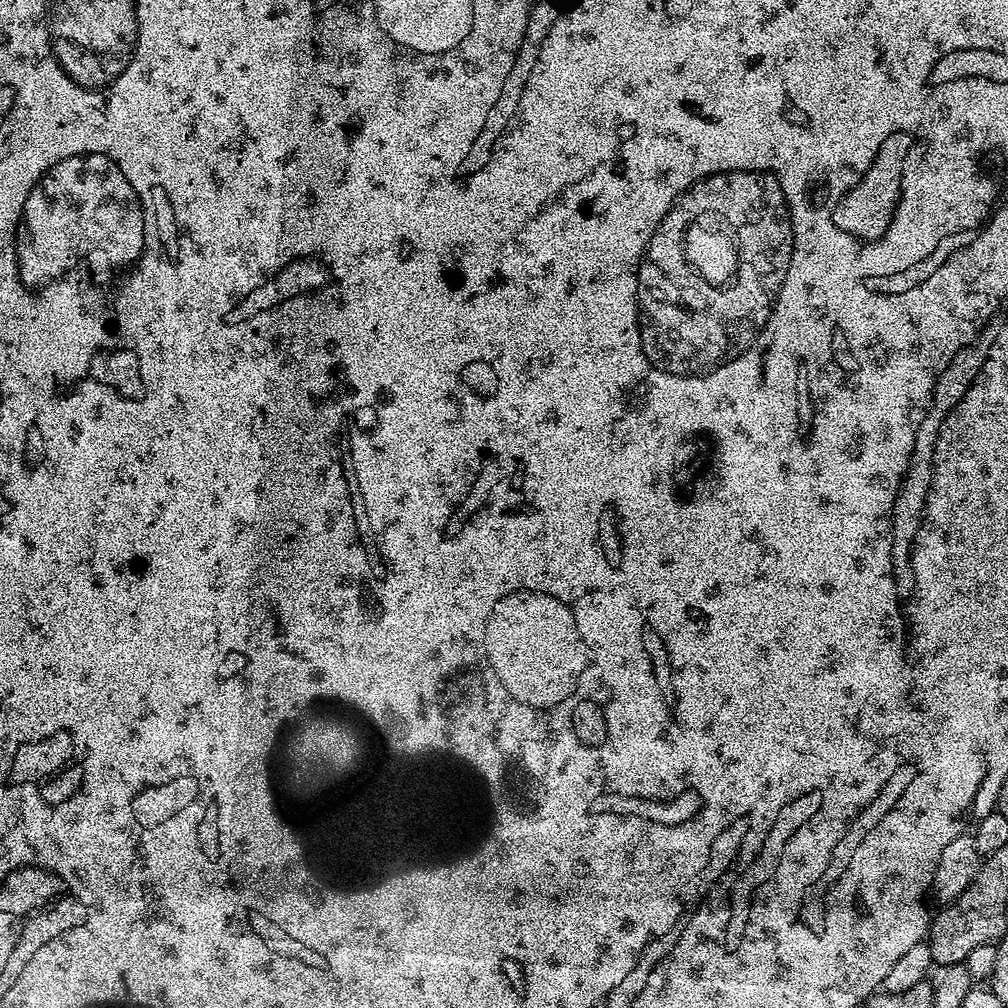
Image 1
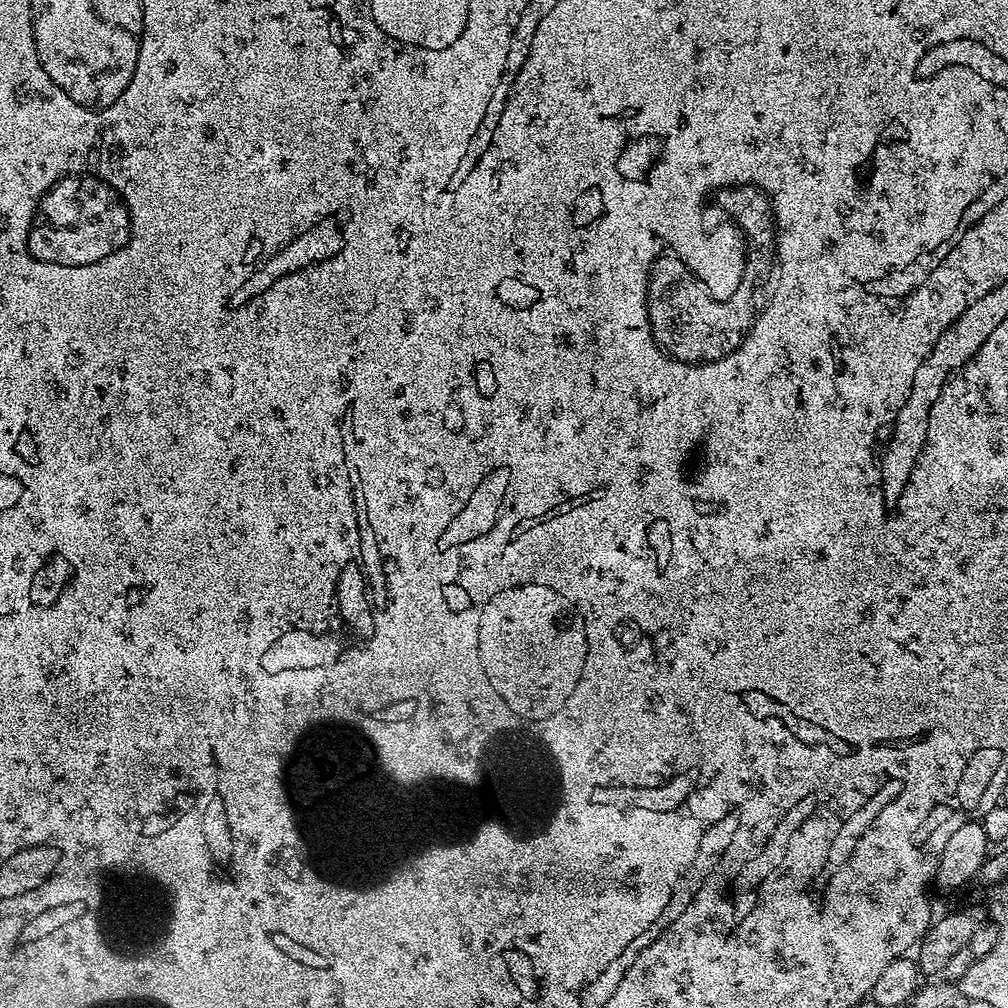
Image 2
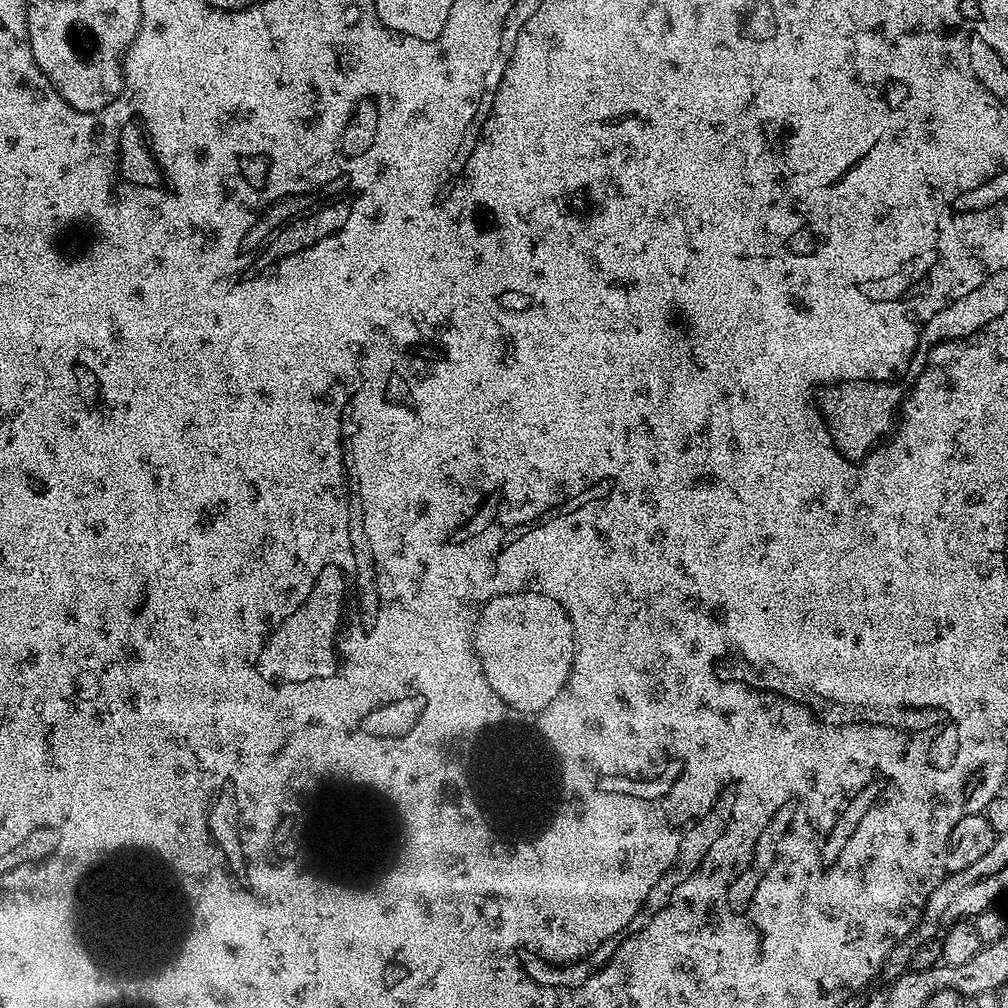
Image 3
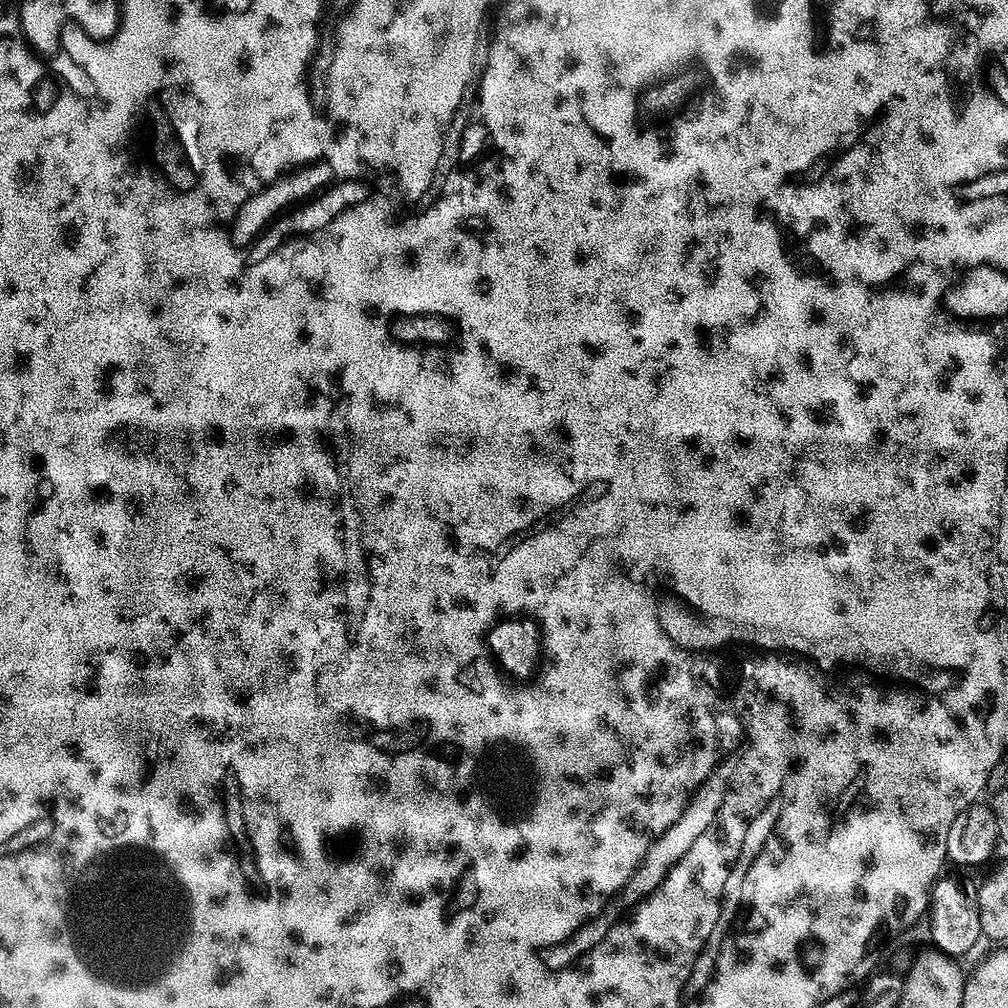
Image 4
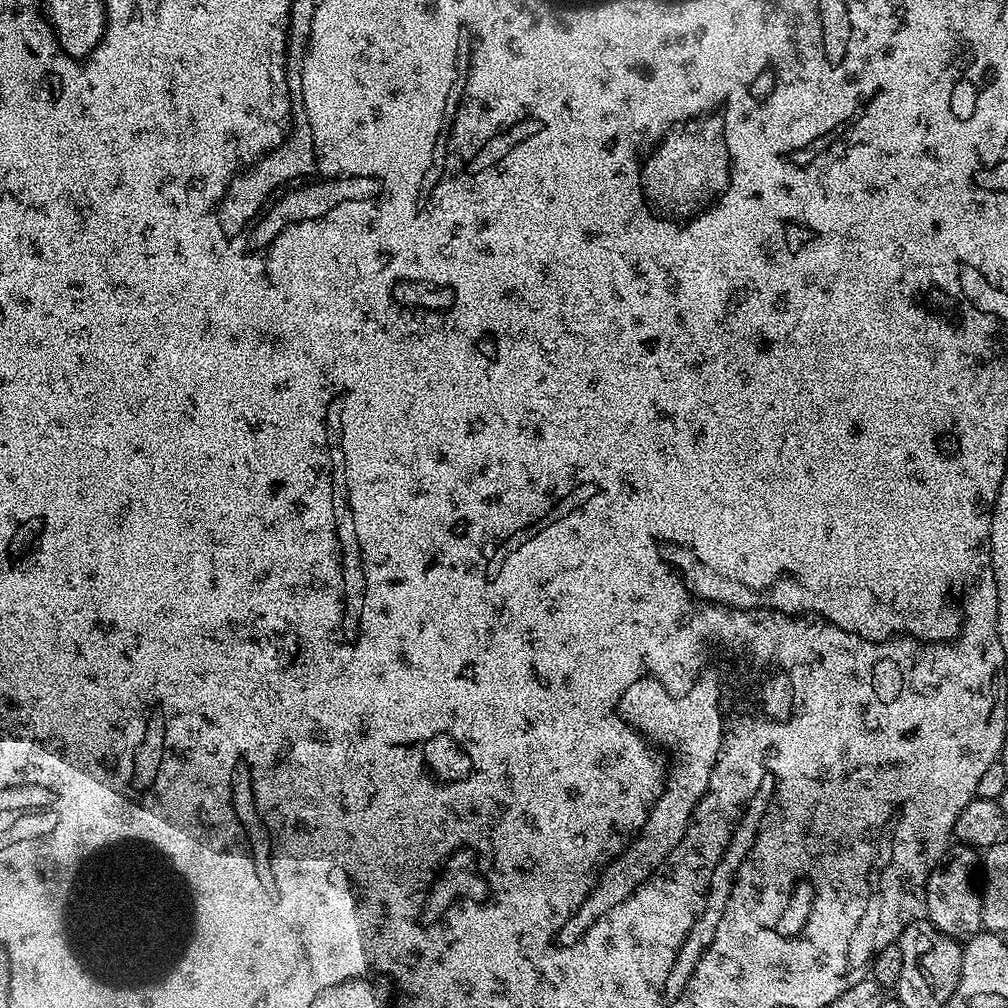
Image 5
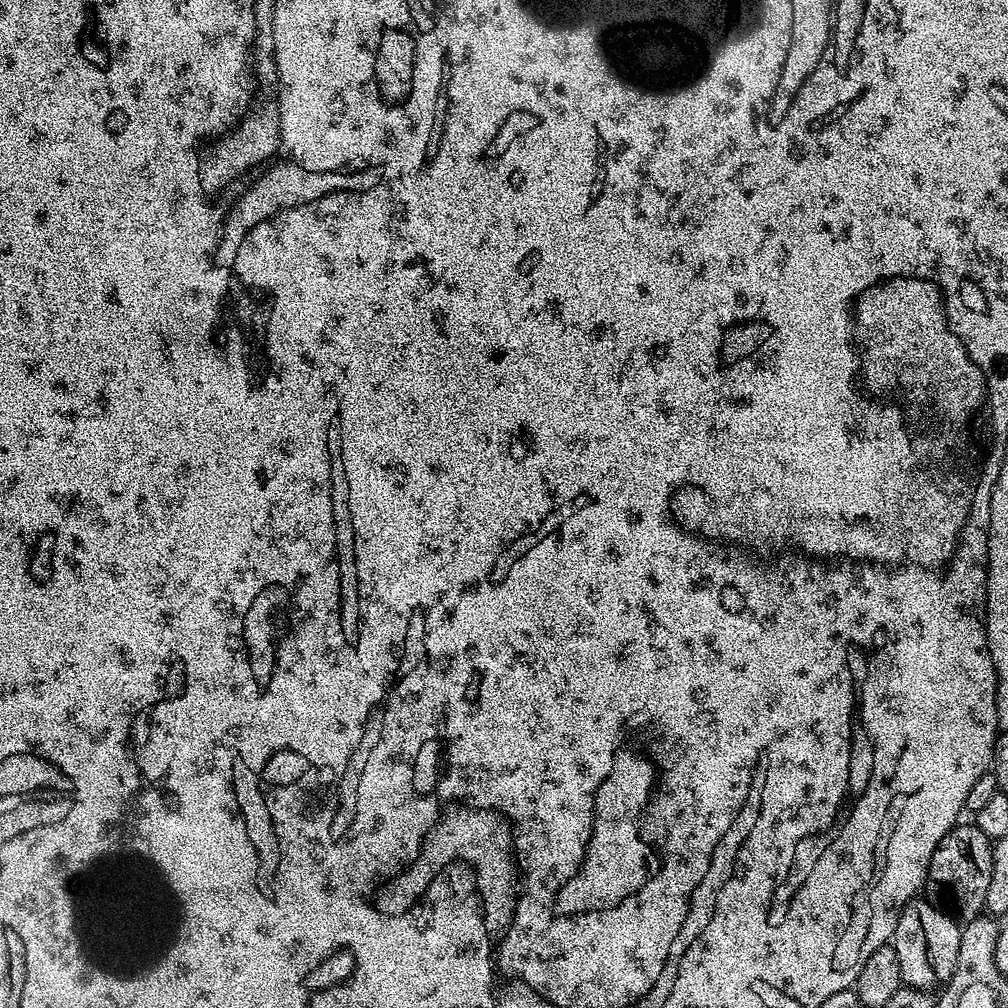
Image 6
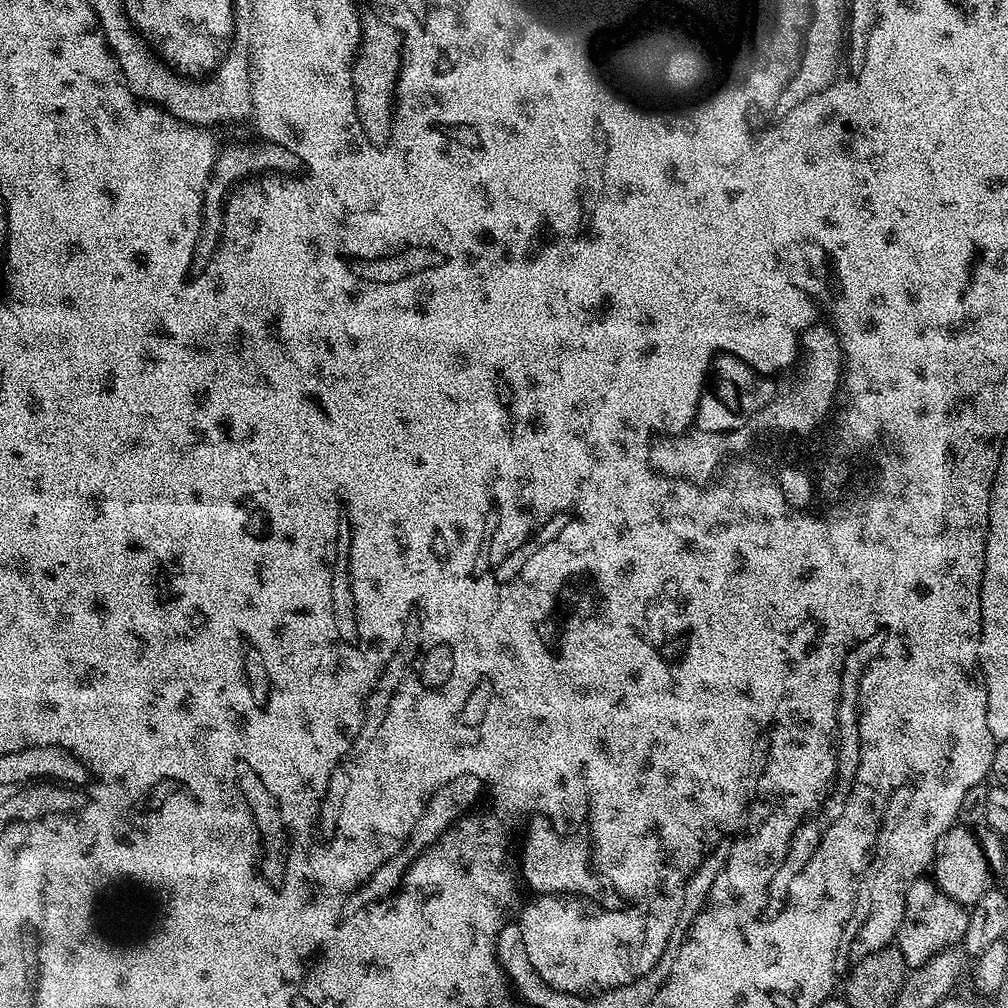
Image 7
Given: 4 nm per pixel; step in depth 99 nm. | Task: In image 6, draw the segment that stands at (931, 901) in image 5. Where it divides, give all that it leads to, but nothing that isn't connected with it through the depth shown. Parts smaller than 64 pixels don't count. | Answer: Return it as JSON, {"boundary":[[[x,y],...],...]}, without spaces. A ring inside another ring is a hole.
{"boundary":[[[957,823],[956,827],[946,834],[946,838],[942,838],[942,842],[938,842],[938,850],[934,850],[934,854],[928,863],[928,879],[926,881],[927,887],[929,889],[932,887],[932,892],[936,895],[934,897],[935,903],[951,913],[960,922],[973,920],[985,911],[987,890],[990,889],[994,845],[986,834],[982,834],[982,830],[976,828],[975,823],[964,823]]]}

